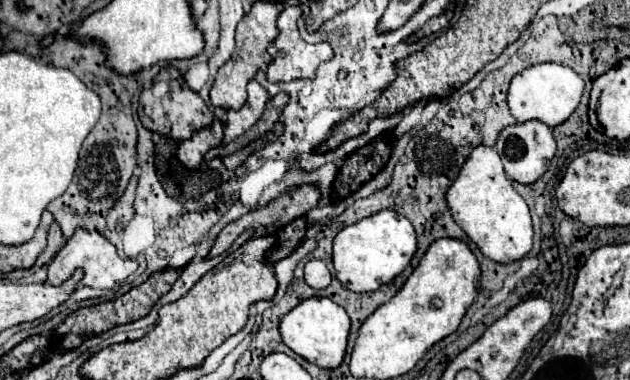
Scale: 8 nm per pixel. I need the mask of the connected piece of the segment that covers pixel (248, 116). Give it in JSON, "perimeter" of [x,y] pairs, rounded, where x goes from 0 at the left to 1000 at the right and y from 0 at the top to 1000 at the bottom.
{"perimeter":[[[405,208],[395,213],[392,245],[395,245],[395,261],[392,261],[392,271],[379,292],[370,292],[370,287],[360,292],[363,318],[357,329],[357,366],[354,366],[354,376],[367,376],[373,361],[386,355],[395,334],[402,334],[402,324],[414,308],[414,297],[421,292],[421,276],[427,271],[424,239]]]}

